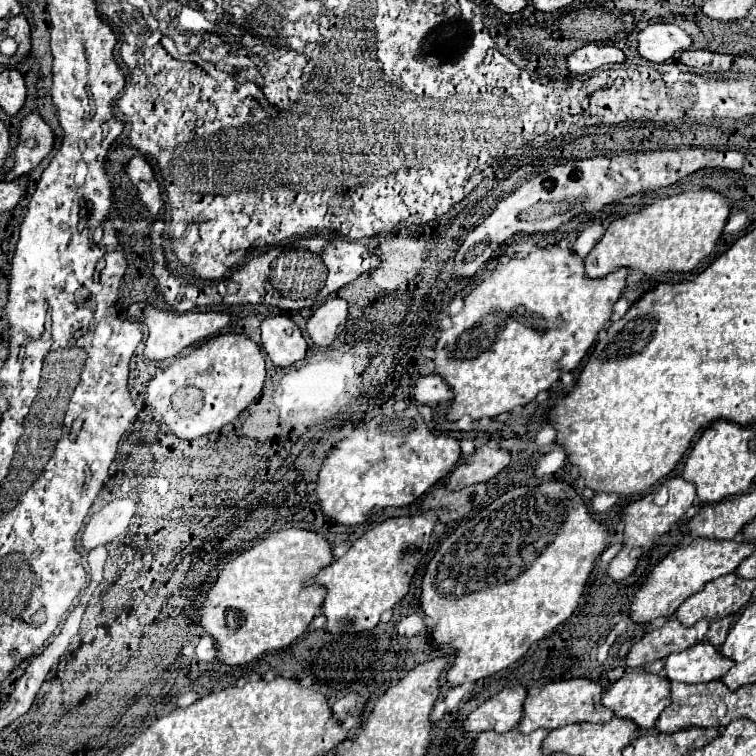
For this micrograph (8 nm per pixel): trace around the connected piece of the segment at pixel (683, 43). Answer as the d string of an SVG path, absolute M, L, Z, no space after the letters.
M653 23L639 33L639 53L651 63L665 63L675 57L677 51L691 47L691 37L677 25Z

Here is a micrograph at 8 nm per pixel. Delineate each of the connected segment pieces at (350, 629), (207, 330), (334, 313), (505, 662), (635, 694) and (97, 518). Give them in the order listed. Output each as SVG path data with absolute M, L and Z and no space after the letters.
M433 511L415 517L391 517L361 535L341 559L309 579L309 585L321 585L327 589L323 601L323 615L327 619L325 631L339 635L373 629L379 623L381 613L407 595L409 583L429 549L429 537L435 523L437 515Z
M145 303L131 305L129 315L135 319L143 319L143 323L147 325L149 337L145 343L145 357L157 359L157 361L179 355L183 349L191 347L193 343L199 343L199 341L211 337L213 333L221 331L231 321L231 317L227 313L213 313L213 311L209 311L209 313L171 313L171 311L163 311L155 305L145 305Z
M333 297L325 301L307 321L307 333L313 343L327 347L343 331L347 321L347 301Z
M547 481L539 487L515 487L459 525L429 561L419 599L431 627L433 645L447 647L455 657L447 669L447 683L455 687L495 675L521 659L533 641L543 639L559 623L567 621L577 609L593 563L607 543L607 527L589 515L583 497L563 481Z
M629 669L627 675L619 681L615 681L601 697L601 705L611 709L615 717L621 719L633 719L633 723L639 729L651 729L657 721L657 715L669 705L669 681L665 677L653 675L645 669Z
M115 499L97 513L93 513L83 529L85 551L91 551L99 545L107 545L109 541L113 541L121 531L127 529L133 513L135 507L131 499Z

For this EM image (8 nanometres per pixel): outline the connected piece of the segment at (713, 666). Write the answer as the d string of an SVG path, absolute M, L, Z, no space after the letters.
M697 643L681 653L671 653L665 659L665 671L671 681L681 683L707 683L715 681L733 667L713 645Z

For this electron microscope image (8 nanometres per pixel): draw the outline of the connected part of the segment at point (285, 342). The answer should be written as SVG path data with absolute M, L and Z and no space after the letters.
M285 315L267 317L261 323L261 341L263 349L277 367L293 365L305 357L307 343L301 335L301 329Z

